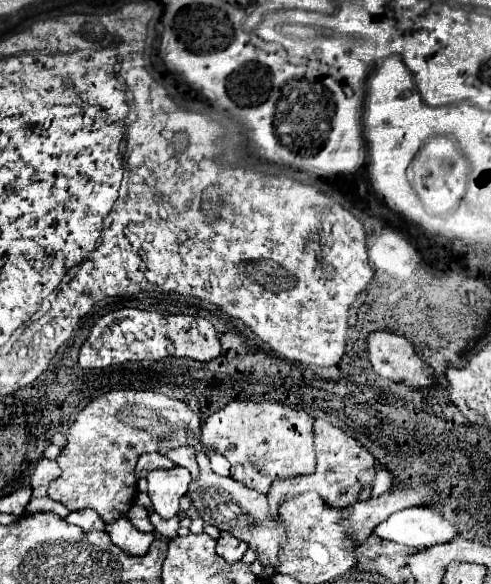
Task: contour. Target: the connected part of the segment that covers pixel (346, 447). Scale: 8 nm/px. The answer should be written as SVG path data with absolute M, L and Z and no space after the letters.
M316 419L314 423L316 431L316 457L318 457L318 467L316 473L310 477L296 477L290 481L276 481L274 483L274 493L286 493L286 495L296 495L296 493L306 493L306 491L316 491L328 507L350 507L357 503L362 487L358 480L360 469L372 468L375 465L374 457L350 435L346 435L342 429L334 427L332 423L324 419Z

